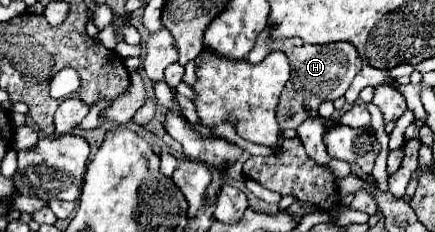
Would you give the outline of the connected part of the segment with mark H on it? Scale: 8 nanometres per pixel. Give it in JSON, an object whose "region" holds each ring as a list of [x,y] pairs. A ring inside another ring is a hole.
{"region":[[[265,27],[257,35],[255,47],[247,55],[247,61],[261,61],[275,49],[283,51],[291,65],[291,79],[285,85],[285,91],[281,93],[279,105],[277,105],[277,121],[279,121],[281,129],[289,129],[289,127],[297,129],[305,119],[317,117],[317,107],[323,101],[335,101],[337,97],[341,97],[349,89],[357,71],[361,71],[361,67],[363,67],[363,61],[361,61],[357,49],[347,41],[329,43],[329,45],[309,45],[297,37],[275,39],[275,37],[271,37],[269,27]]]}

